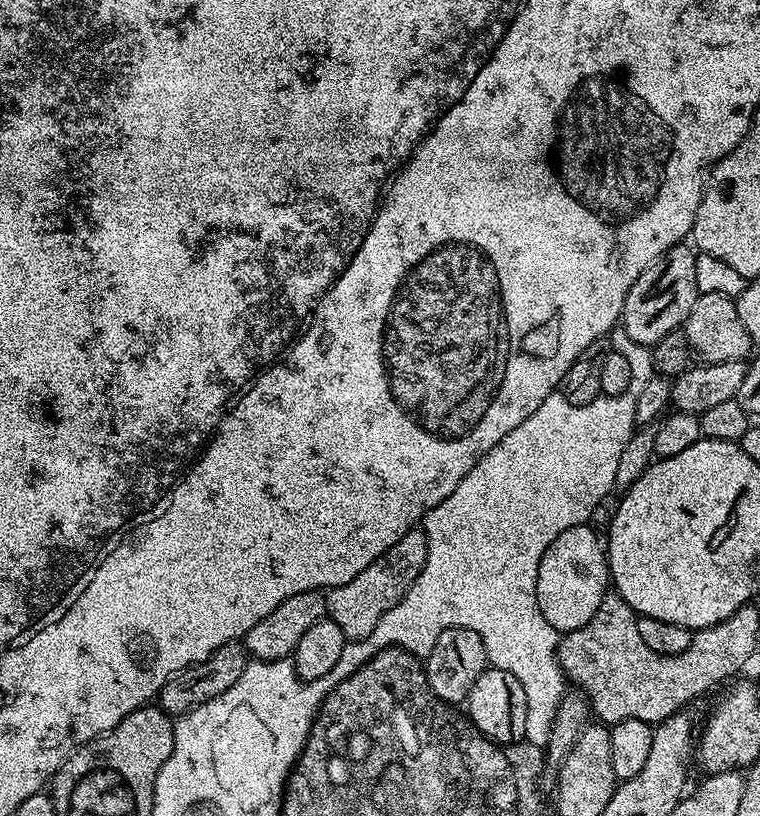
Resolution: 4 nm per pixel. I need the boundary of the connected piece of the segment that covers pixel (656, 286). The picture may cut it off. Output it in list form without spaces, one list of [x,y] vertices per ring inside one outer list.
[[[687,243],[675,244],[653,264],[649,264],[638,282],[630,286],[624,303],[622,327],[635,342],[647,346],[656,345],[660,339],[684,325],[690,310],[694,310],[698,295],[694,282],[696,258],[697,253]]]

